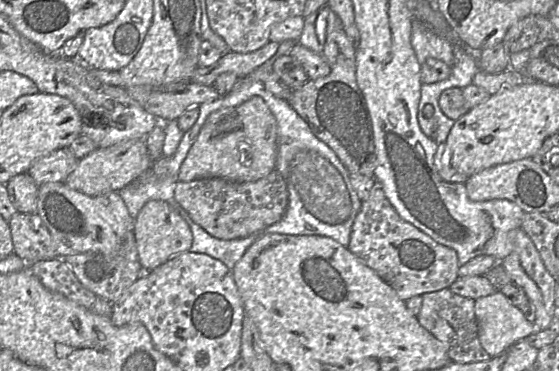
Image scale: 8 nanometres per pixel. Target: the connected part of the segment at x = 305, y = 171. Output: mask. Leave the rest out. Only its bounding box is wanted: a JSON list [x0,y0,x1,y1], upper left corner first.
[152,40,362,270]

